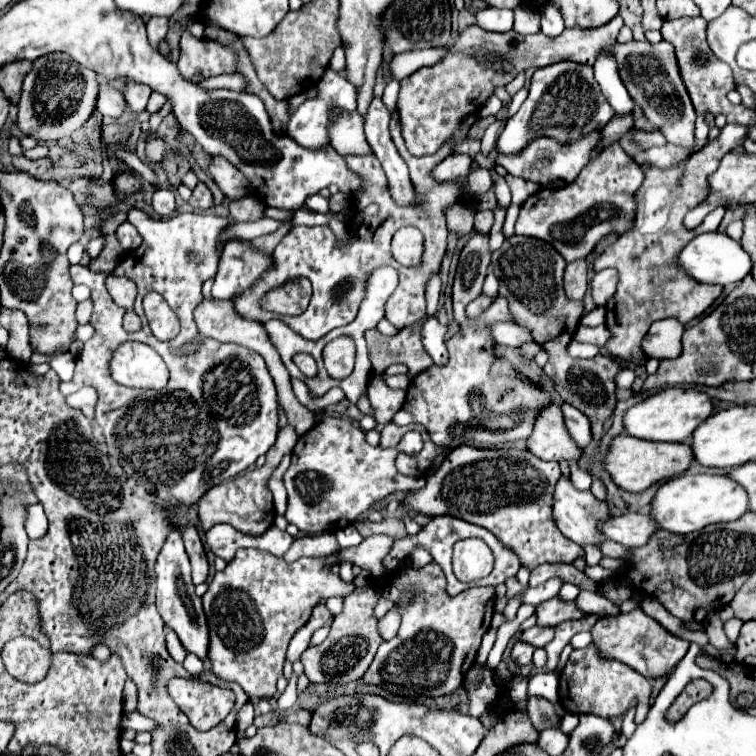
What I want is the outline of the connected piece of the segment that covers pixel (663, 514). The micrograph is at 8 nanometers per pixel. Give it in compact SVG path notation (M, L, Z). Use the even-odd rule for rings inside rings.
M678 475L660 487L652 501L652 517L656 519L656 523L662 529L678 535L698 531L712 523L736 521L748 511L750 507L746 489L742 489L742 485L738 485L736 481L730 481L730 477L726 475Z

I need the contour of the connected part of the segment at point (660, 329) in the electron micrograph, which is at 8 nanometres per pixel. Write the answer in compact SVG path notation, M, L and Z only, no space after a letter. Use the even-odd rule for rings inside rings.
M674 317L656 321L642 341L644 353L656 359L676 359L682 355L684 327Z

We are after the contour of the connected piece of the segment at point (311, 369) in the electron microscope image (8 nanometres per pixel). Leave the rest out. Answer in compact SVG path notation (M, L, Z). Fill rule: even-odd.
M298 353L294 357L301 357L301 371L307 377L314 377L317 374L317 365L312 356L305 353Z

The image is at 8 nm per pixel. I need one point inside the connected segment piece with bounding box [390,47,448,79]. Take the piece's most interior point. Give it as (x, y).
(403, 65)

